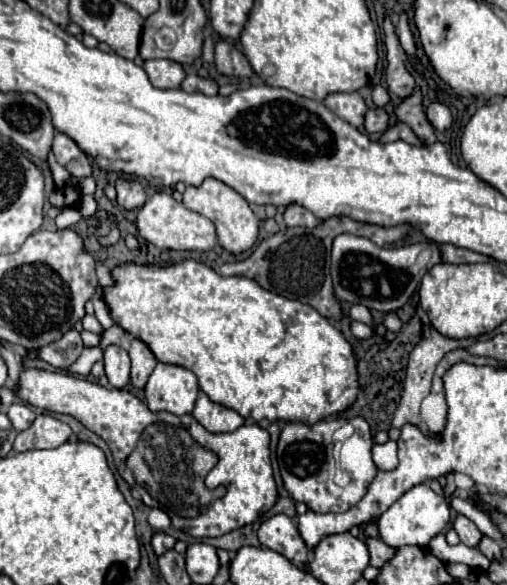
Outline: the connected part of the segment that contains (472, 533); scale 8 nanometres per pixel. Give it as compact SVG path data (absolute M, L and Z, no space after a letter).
M457 515L457 519L455 519L455 531L457 531L457 535L461 537L461 543L465 543L467 547L477 547L479 545L479 541L481 541L481 531L475 527L475 523L473 521L469 521L467 517L463 517L463 515Z

